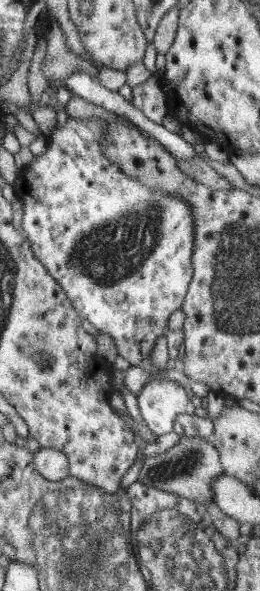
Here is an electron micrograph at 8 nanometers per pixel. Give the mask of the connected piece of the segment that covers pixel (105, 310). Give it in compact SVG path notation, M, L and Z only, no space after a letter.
M100 117L86 121L68 118L64 126L56 126L46 136L46 151L20 172L17 196L24 205L22 227L36 257L63 285L80 315L99 332L108 333L116 344L118 355L132 367L140 367L151 374L150 381L137 394L138 409L142 420L158 437L173 431L178 415L194 414L196 408L185 388L173 380L154 376L159 369L150 362L150 353L156 341L168 332L170 315L184 303L193 276L195 217L184 199L168 197L164 190L149 188L137 177L117 168L103 152L101 137L105 131L107 121Z

